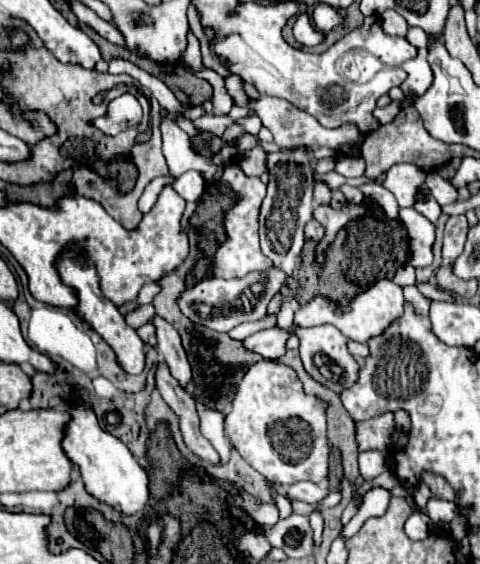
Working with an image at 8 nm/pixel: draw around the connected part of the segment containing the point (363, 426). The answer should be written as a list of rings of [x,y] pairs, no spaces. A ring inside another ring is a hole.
[[[385,413],[381,417],[361,421],[357,423],[357,441],[359,441],[359,451],[387,451],[391,445],[391,437],[395,433],[395,421],[393,413]]]

